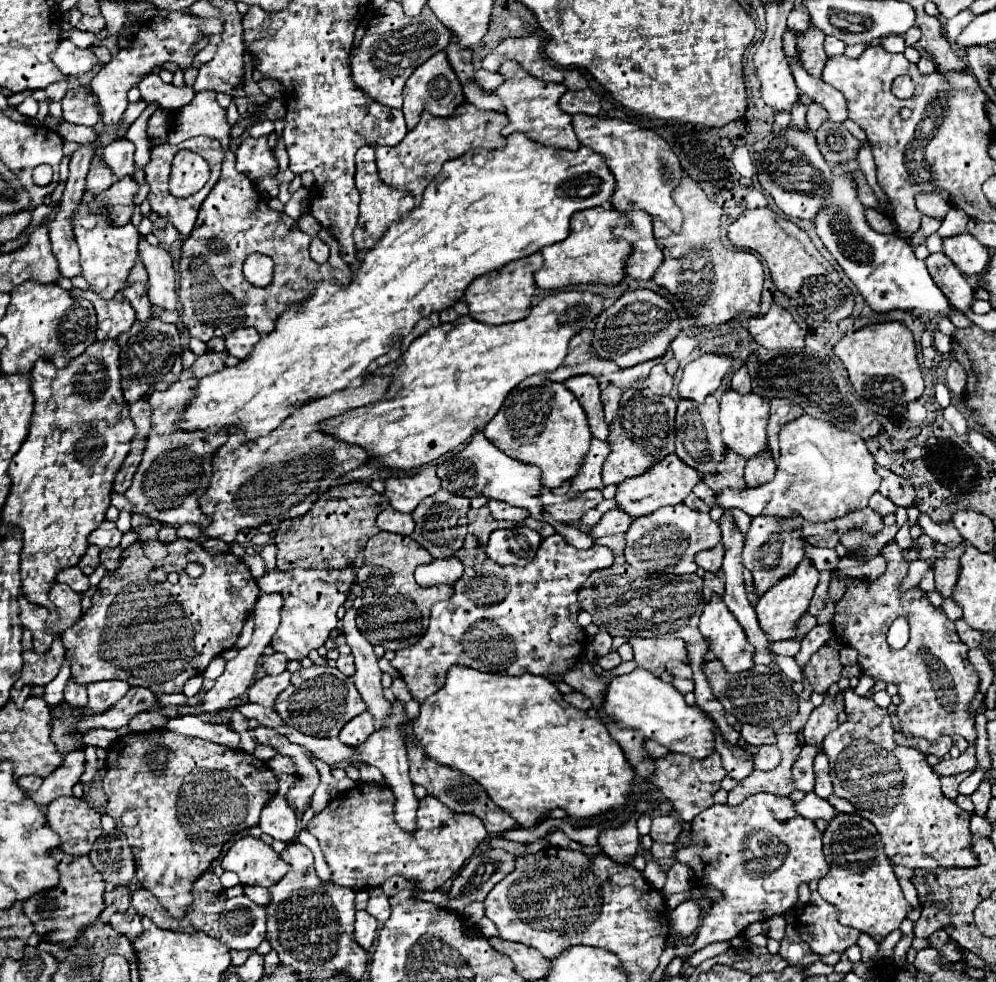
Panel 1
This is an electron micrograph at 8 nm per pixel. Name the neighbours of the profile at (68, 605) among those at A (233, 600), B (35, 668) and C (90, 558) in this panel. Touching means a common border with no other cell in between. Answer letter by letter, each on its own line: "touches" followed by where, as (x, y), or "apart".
A: touches (71, 626)
B: touches (32, 643)
C: apart

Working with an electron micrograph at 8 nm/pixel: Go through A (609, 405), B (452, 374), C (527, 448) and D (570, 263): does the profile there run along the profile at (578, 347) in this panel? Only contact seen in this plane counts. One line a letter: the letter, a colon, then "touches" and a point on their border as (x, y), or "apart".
A: touches (617, 386)
B: touches (567, 350)
C: touches (554, 380)
D: apart

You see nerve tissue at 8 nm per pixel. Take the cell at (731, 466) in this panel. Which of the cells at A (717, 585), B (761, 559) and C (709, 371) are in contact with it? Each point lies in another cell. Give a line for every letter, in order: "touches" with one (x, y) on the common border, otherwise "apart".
A: apart
B: apart
C: apart

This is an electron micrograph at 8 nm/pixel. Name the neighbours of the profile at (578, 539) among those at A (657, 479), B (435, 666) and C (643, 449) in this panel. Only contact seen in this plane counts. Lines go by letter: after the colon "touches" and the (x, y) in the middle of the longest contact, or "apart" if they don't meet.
A: apart
B: touches (572, 544)
C: apart

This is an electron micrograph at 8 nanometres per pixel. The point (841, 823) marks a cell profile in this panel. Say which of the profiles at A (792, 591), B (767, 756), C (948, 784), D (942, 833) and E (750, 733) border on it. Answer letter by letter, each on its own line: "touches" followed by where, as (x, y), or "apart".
A: apart
B: apart
C: apart
D: touches (878, 834)
E: apart

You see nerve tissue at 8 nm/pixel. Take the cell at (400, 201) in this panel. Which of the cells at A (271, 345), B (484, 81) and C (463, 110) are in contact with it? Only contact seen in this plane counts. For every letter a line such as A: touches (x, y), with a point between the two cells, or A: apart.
A: touches (390, 225)
B: apart
C: touches (386, 183)

